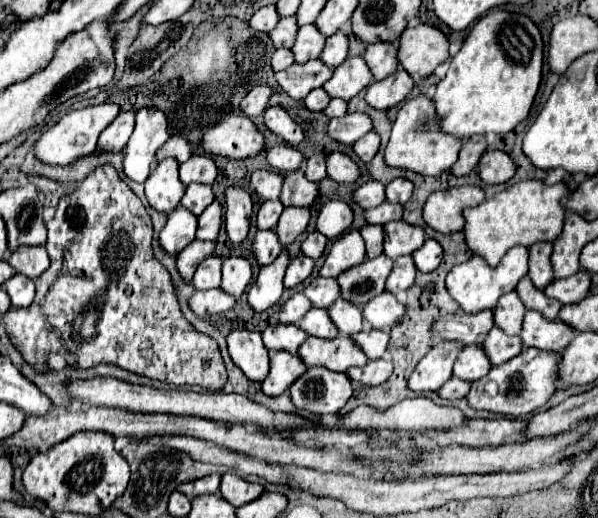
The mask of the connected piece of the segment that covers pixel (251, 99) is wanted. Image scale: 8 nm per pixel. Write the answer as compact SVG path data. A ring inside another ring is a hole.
M258 84L258 86L254 86L254 88L246 94L246 98L240 102L242 112L244 112L246 116L250 116L250 118L262 114L262 112L266 110L266 106L268 106L268 100L270 100L272 92L274 92L274 88L268 86L268 84Z

